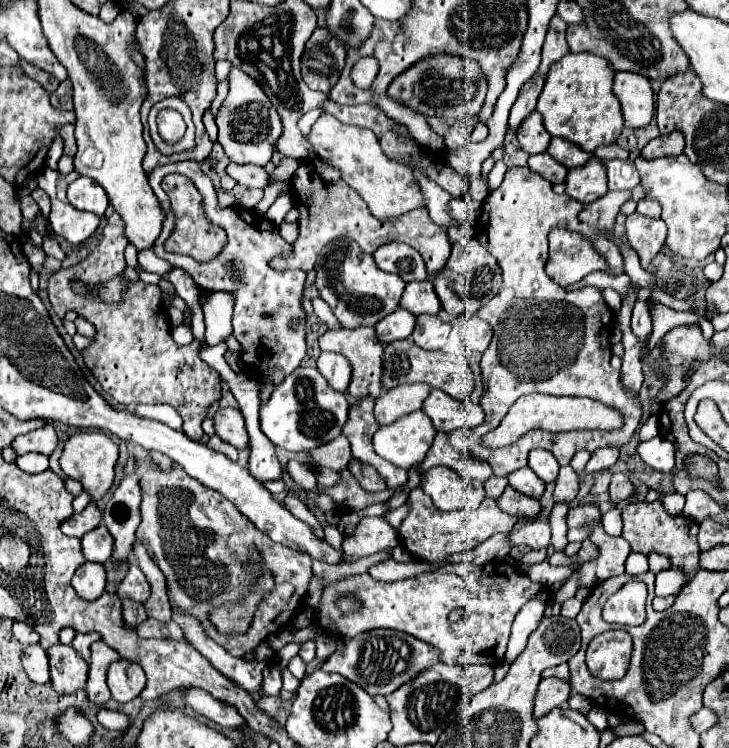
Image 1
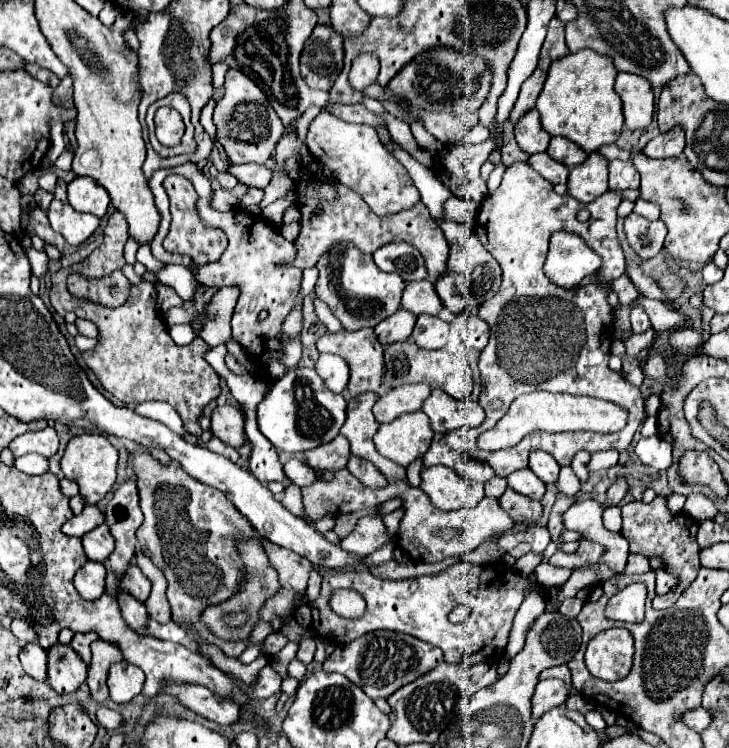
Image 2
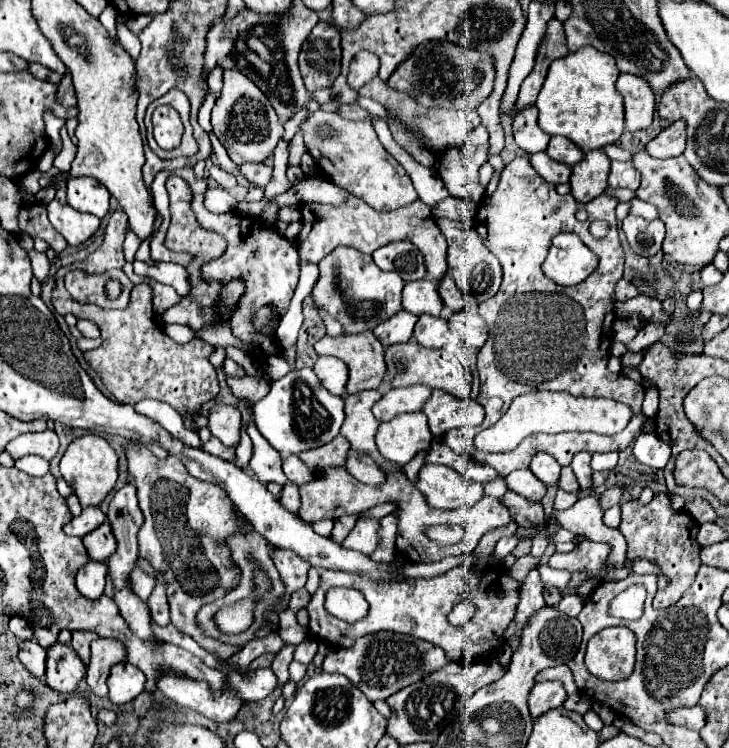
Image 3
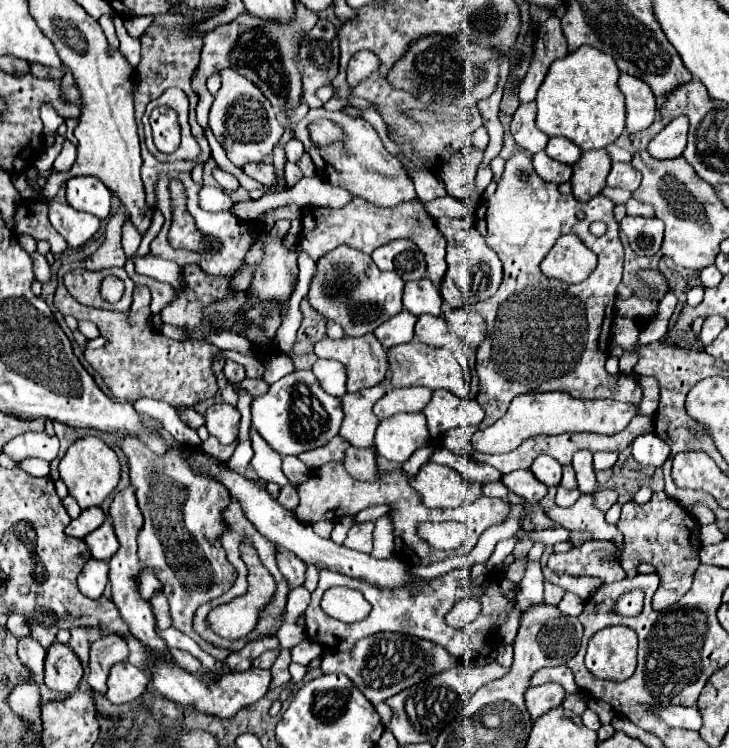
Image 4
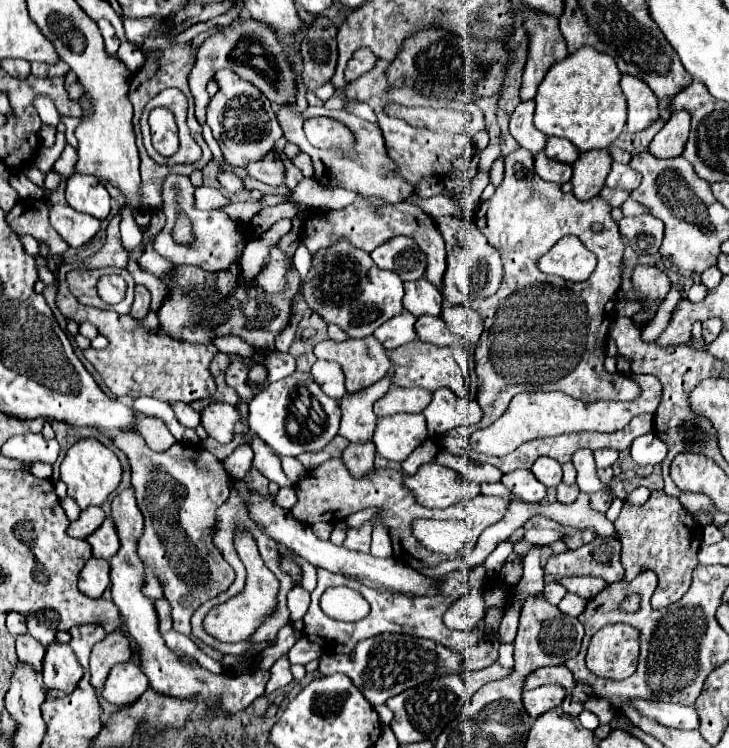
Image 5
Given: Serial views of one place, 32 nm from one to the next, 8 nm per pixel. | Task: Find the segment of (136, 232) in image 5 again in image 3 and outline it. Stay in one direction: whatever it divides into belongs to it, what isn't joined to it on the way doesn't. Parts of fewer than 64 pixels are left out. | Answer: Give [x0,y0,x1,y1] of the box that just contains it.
[124,232,140,262]

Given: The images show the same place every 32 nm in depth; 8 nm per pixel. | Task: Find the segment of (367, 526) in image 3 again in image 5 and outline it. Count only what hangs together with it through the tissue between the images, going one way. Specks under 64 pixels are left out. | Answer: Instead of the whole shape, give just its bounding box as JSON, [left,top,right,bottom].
[344,522,372,552]

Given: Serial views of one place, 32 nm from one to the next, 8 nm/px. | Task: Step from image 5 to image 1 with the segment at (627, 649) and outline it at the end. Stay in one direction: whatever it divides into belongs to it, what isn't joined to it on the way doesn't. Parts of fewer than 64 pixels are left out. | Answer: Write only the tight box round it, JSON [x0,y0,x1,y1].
[586,630,632,680]

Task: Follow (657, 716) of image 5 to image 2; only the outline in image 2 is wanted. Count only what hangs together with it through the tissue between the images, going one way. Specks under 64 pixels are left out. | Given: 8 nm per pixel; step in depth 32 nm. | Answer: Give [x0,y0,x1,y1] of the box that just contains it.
[684,708,712,732]

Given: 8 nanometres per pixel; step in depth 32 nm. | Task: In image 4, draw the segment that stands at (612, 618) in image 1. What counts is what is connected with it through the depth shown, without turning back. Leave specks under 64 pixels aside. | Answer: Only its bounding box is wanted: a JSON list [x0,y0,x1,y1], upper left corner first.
[612,588,644,616]

